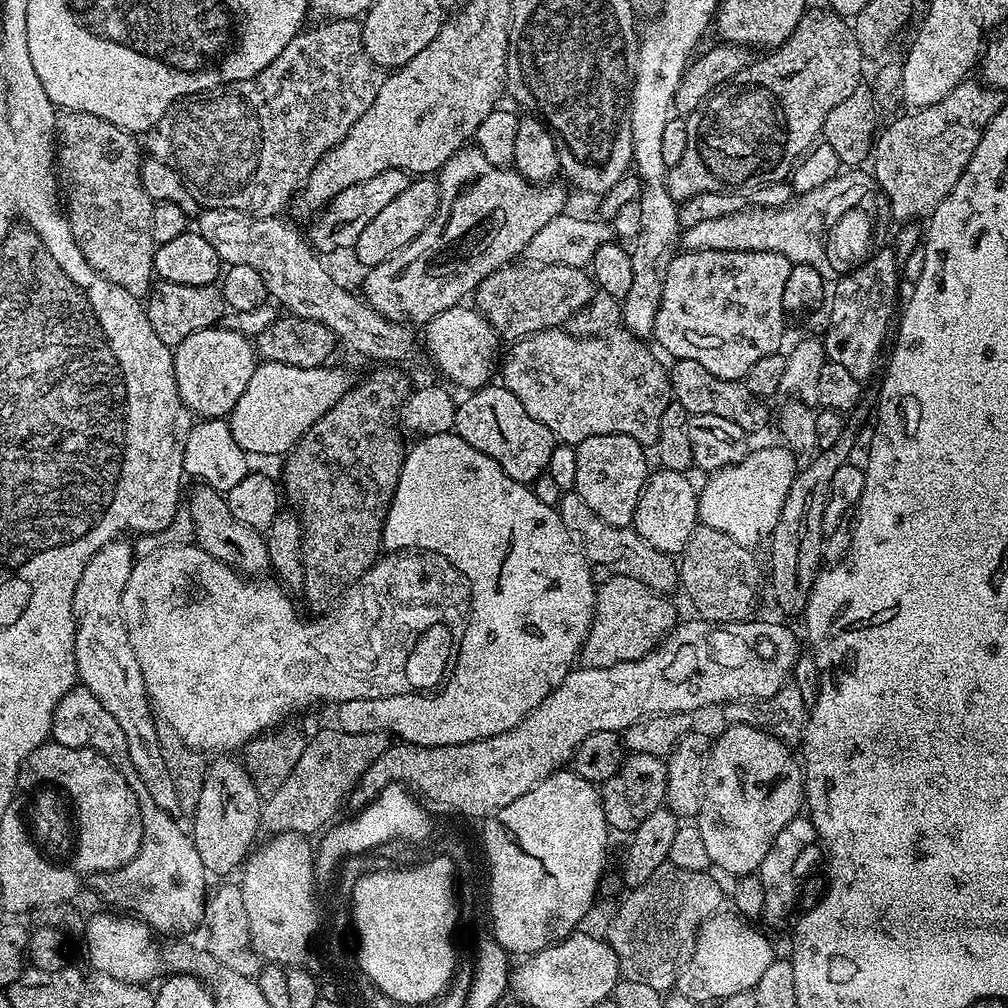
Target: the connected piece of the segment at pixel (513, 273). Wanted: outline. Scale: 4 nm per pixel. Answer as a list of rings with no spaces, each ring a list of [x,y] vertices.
[[[520,263],[491,272],[474,293],[475,307],[492,323],[497,336],[505,341],[515,342],[547,328],[567,325],[591,302],[594,281],[585,269],[565,264]]]

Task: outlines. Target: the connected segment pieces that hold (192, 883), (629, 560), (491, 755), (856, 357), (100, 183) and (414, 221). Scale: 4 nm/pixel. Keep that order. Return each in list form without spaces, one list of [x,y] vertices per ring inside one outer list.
[[[77,686],[67,692],[58,702],[56,713],[52,719],[51,739],[62,746],[71,748],[92,748],[100,752],[124,777],[131,786],[133,794],[140,799],[140,817],[144,827],[144,837],[140,843],[138,854],[126,866],[113,872],[96,874],[91,877],[92,888],[116,910],[135,914],[145,924],[160,932],[188,932],[191,928],[200,928],[204,919],[204,905],[210,892],[209,873],[202,866],[202,858],[198,858],[198,850],[194,846],[191,835],[180,829],[175,815],[160,809],[150,798],[149,791],[138,778],[138,773],[131,765],[128,744],[122,726],[90,694],[90,690]]]
[[[574,490],[565,491],[556,504],[560,521],[567,528],[571,538],[583,552],[583,556],[594,566],[604,566],[615,575],[635,578],[643,584],[649,584],[655,592],[667,593],[667,588],[676,588],[678,568],[673,557],[666,552],[654,550],[632,527],[610,526],[584,502],[582,496]]]
[[[681,619],[676,627],[660,641],[657,648],[651,648],[642,658],[630,662],[618,662],[605,668],[577,667],[568,677],[554,688],[534,711],[518,726],[490,738],[482,738],[454,746],[418,746],[417,744],[393,743],[362,774],[346,801],[352,810],[361,810],[391,783],[398,783],[415,790],[425,801],[433,800],[444,808],[453,808],[464,816],[493,816],[502,806],[510,806],[514,798],[522,798],[538,782],[550,778],[561,771],[571,761],[572,755],[582,746],[590,734],[598,730],[623,733],[634,722],[647,716],[661,716],[671,712],[696,714],[707,704],[717,706],[733,702],[755,702],[778,694],[789,683],[796,657],[802,651],[802,644],[784,624],[772,620],[742,620],[735,624],[712,624],[708,620]]]
[[[885,246],[875,252],[870,259],[865,260],[863,264],[857,264],[854,271],[848,272],[844,276],[840,277],[839,280],[835,281],[833,288],[836,289],[834,289],[833,292],[831,289],[830,300],[832,296],[832,309],[830,309],[828,312],[828,329],[822,333],[822,339],[824,341],[824,355],[829,361],[831,361],[831,363],[837,364],[838,366],[843,366],[850,374],[854,374],[854,378],[858,378],[862,382],[868,382],[868,379],[875,374],[876,363],[878,363],[880,360],[880,351],[882,351],[884,348],[884,339],[886,339],[887,336],[889,339],[890,329],[894,324],[894,312],[892,316],[892,310],[895,308],[895,306],[897,309],[898,306],[898,300],[896,304],[896,290],[899,288],[900,284],[902,285],[902,268],[898,263],[898,257],[891,247]]]
[[[64,110],[56,117],[58,180],[62,185],[62,200],[66,205],[70,230],[93,270],[102,274],[102,278],[122,286],[126,294],[144,298],[154,287],[154,258],[158,245],[150,234],[150,214],[154,202],[142,186],[142,155],[140,156],[140,144],[136,140],[139,139],[133,133],[94,114]]]
[[[432,178],[413,179],[406,186],[406,190],[402,190],[402,194],[398,194],[398,198],[391,200],[368,223],[366,230],[362,230],[362,234],[358,234],[358,242],[354,249],[357,262],[364,264],[365,269],[370,269],[386,262],[396,252],[401,252],[406,245],[414,242],[414,238],[418,238],[418,234],[422,234],[422,230],[426,230],[426,226],[434,218],[439,205],[439,183]]]

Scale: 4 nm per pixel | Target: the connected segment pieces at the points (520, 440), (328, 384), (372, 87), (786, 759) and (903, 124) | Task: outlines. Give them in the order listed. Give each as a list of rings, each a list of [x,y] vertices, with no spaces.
[[[492,382],[475,389],[456,405],[456,435],[460,436],[476,450],[482,450],[514,482],[532,486],[537,479],[548,471],[548,463],[554,454],[558,439],[546,426],[526,414],[522,402],[503,383]]]
[[[282,362],[257,363],[254,374],[236,407],[230,413],[230,423],[245,449],[253,457],[283,457],[292,451],[326,410],[333,408],[348,392],[350,379],[340,368],[321,366],[303,368]]]
[[[333,18],[317,23],[317,25],[317,28],[310,29],[311,27],[309,27],[307,30],[297,32],[296,37],[286,46],[286,50],[282,54],[278,54],[278,58],[274,58],[274,62],[270,62],[270,66],[266,66],[266,70],[254,74],[252,78],[229,84],[219,84],[208,92],[197,92],[194,96],[176,101],[166,120],[168,136],[172,139],[173,157],[171,156],[171,159],[174,161],[176,169],[180,171],[181,178],[186,182],[190,194],[194,194],[201,209],[233,208],[239,212],[251,212],[253,216],[279,217],[283,213],[280,211],[291,200],[293,203],[294,197],[301,191],[302,185],[314,170],[316,163],[331,148],[348,137],[348,131],[352,129],[354,122],[358,122],[358,118],[362,118],[362,114],[366,114],[366,110],[370,110],[370,102],[374,102],[374,98],[378,98],[382,72],[376,67],[375,62],[370,59],[362,46],[361,21],[359,19]]]
[[[732,724],[720,737],[712,740],[704,775],[698,827],[709,861],[715,867],[717,864],[722,871],[729,872],[729,877],[759,873],[762,858],[766,858],[766,850],[770,850],[770,842],[778,838],[786,822],[801,815],[806,804],[804,773],[797,757],[796,760],[792,757],[792,752],[793,749],[777,736],[771,736],[763,728],[755,728],[752,724]]]
[[[965,82],[954,86],[946,98],[925,108],[909,111],[909,116],[900,116],[888,129],[881,131],[874,141],[870,164],[873,164],[877,184],[888,200],[888,210],[893,221],[908,222],[913,218],[927,218],[932,211],[952,192],[952,188],[962,178],[986,126],[996,117],[998,110],[1005,107],[1005,93],[999,88],[983,83]]]

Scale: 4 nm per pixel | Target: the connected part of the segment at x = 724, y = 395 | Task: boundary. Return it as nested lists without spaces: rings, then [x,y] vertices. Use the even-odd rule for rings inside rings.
[[[673,359],[670,364],[668,380],[672,383],[672,394],[675,403],[687,410],[689,417],[714,414],[736,422],[747,434],[753,434],[768,424],[768,408],[761,397],[755,396],[743,380],[727,380],[718,378],[706,370],[706,366],[698,366],[693,360]]]

